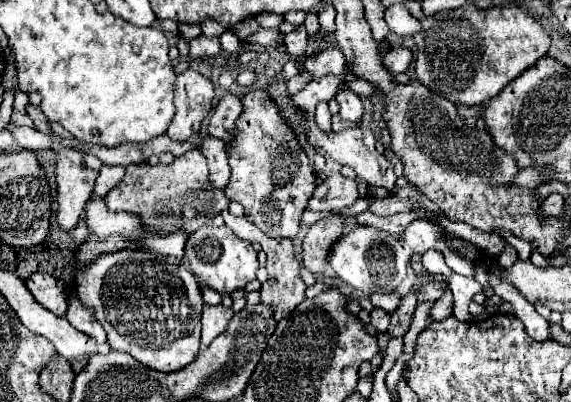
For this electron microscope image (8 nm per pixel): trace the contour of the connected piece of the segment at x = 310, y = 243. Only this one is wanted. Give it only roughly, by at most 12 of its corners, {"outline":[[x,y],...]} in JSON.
{"outline":[[328,212],[308,228],[302,262],[322,276],[330,242],[346,230],[346,216]]}

